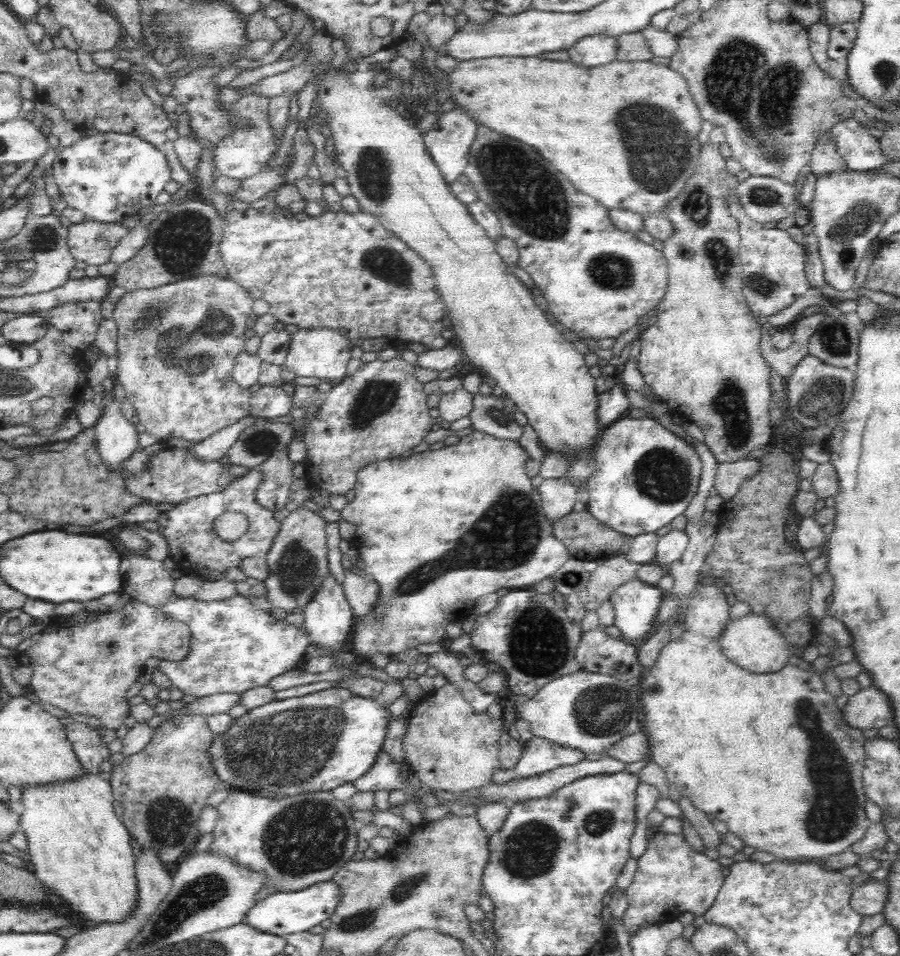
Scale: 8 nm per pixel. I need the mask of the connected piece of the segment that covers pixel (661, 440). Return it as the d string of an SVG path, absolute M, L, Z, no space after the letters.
M622 417L603 429L593 453L594 472L586 480L586 487L590 493L586 510L598 522L626 536L640 536L668 526L674 518L684 514L698 492L702 470L701 458L694 448L654 418Z

